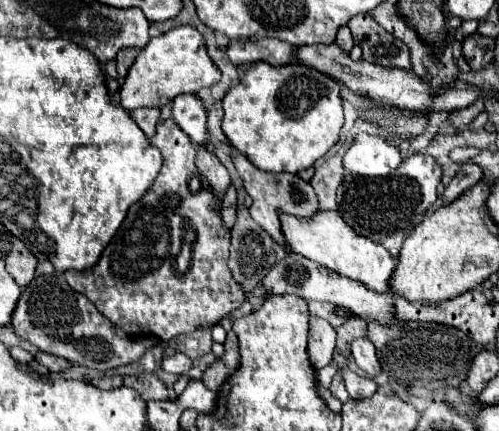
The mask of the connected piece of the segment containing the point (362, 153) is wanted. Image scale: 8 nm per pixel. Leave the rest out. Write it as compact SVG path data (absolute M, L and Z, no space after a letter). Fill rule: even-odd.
M357 134L343 156L343 170L353 176L387 176L403 162L401 152L381 136Z

